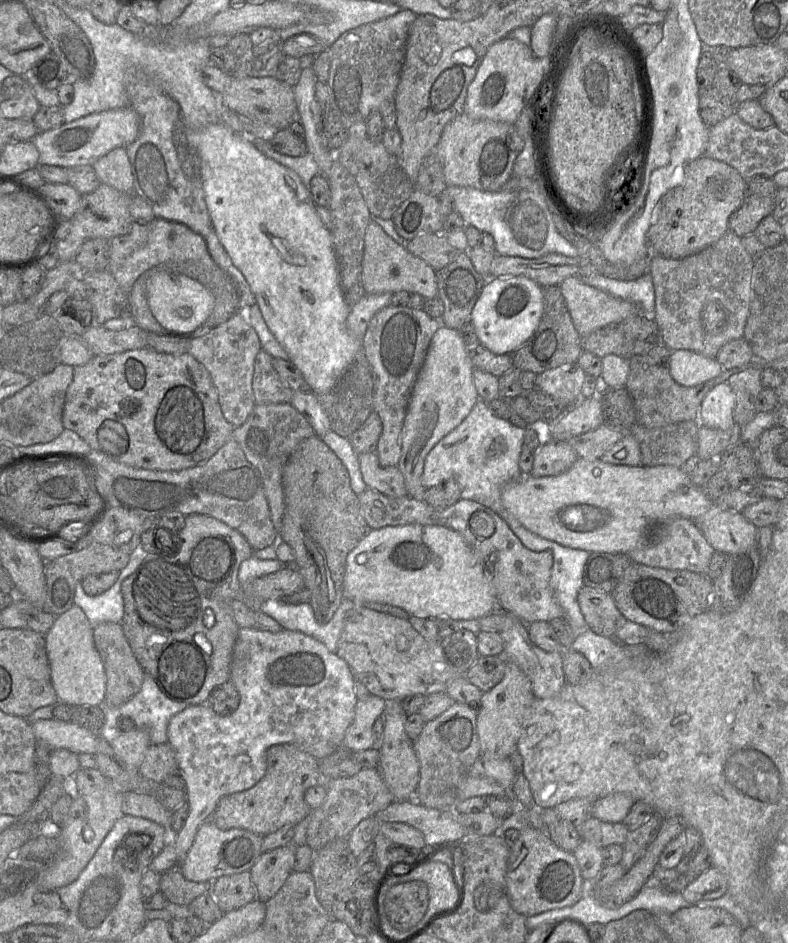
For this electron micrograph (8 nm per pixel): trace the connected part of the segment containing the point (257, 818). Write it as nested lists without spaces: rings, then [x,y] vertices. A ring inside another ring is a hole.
[[[277,744],[267,749],[267,770],[263,778],[250,789],[227,795],[220,799],[208,821],[221,830],[244,829],[260,836],[273,833],[283,827],[294,827],[310,814],[305,801],[308,788],[321,783],[319,760],[294,744]]]

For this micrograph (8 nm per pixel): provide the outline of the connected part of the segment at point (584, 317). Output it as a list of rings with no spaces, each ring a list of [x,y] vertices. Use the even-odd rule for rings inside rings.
[[[578,276],[566,278],[559,287],[572,322],[581,337],[588,336],[590,333],[609,325],[618,325],[634,315],[642,314],[637,304],[591,287]]]

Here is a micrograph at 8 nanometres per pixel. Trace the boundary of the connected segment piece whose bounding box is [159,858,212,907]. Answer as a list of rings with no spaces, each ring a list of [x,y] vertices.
[[[179,858],[178,863],[160,874],[159,891],[170,903],[188,907],[198,896],[210,892],[211,883],[186,879],[182,874],[181,858]]]

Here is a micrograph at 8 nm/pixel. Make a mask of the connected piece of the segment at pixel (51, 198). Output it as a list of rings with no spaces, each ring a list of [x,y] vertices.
[[[45,182],[35,189],[46,199],[50,208],[63,219],[70,219],[79,208],[82,195],[70,184]]]

